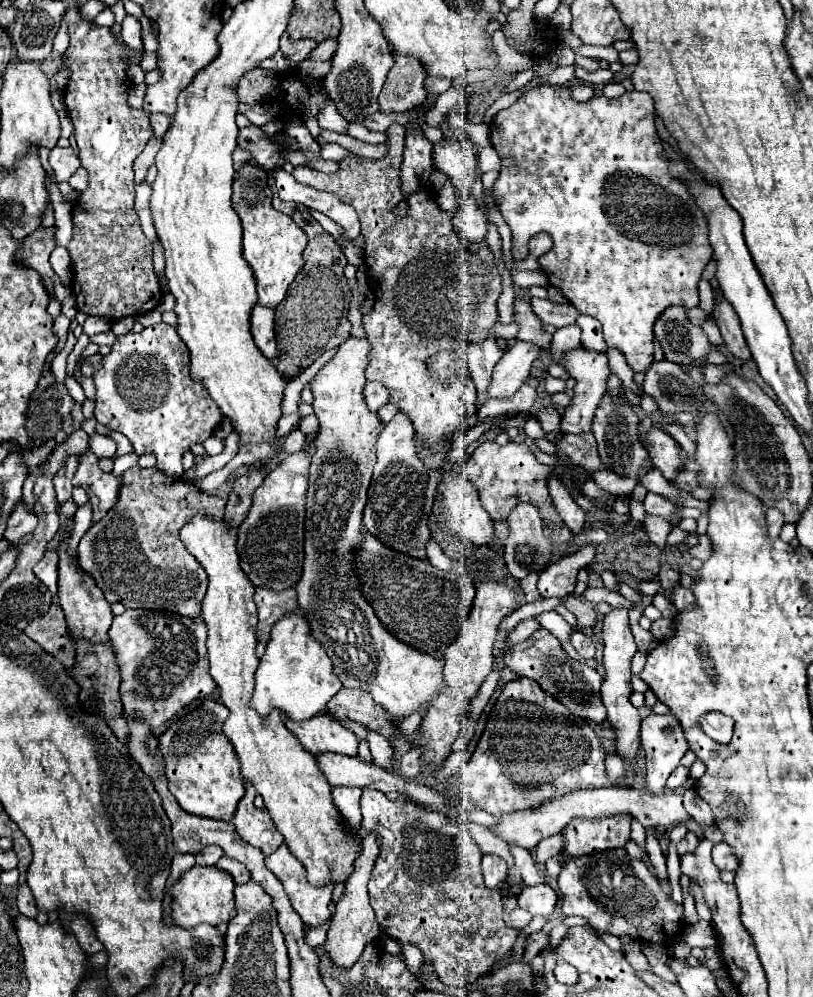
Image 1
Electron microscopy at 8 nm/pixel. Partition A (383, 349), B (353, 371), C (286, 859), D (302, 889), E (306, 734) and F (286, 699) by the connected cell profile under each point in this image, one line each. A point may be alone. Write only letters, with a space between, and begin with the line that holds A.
A
B
C D
E
F

